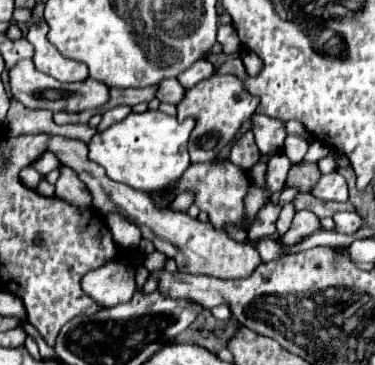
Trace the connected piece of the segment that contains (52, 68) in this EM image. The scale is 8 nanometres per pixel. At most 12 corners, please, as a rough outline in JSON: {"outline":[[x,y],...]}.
{"outline":[[46,21],[34,23],[26,39],[34,45],[38,71],[62,81],[88,79],[80,61],[66,59],[48,41]]}

